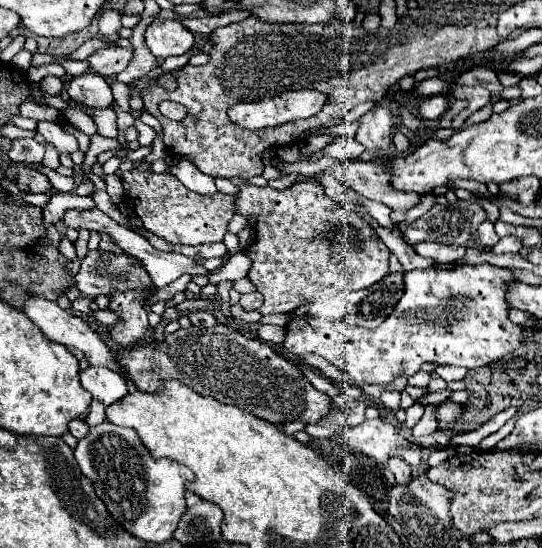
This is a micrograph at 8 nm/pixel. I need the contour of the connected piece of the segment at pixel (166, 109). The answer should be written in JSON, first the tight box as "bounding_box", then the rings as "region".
{"bounding_box":[161,101,186,120],"region":[[[169,101],[169,102],[162,102],[161,103],[161,113],[165,117],[169,117],[173,120],[182,120],[186,114],[186,108],[178,103]]]}

